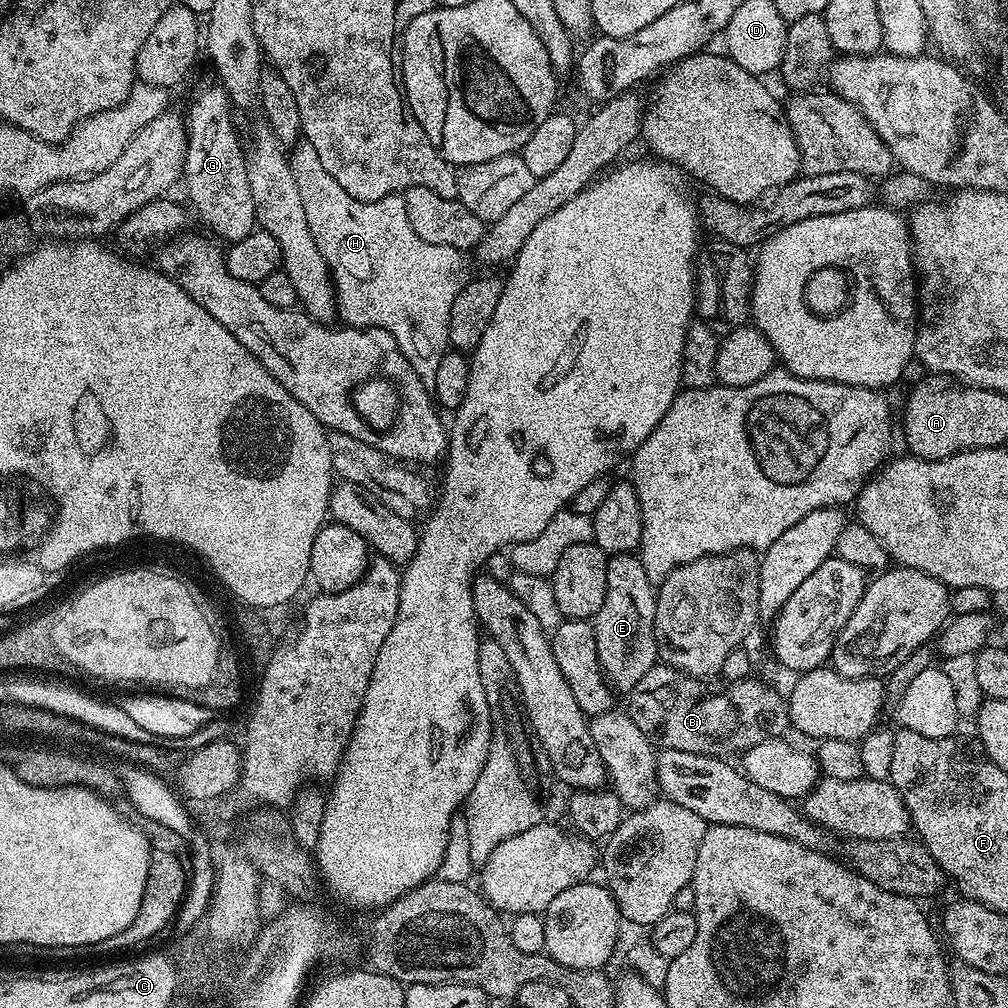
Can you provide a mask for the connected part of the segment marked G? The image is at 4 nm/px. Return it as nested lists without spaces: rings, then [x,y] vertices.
[[[216,82],[206,85],[186,111],[188,145],[182,184],[188,187],[187,203],[196,207],[201,222],[213,232],[211,235],[221,236],[224,242],[246,238],[257,227],[246,151],[240,145],[232,112],[234,105],[228,93]]]

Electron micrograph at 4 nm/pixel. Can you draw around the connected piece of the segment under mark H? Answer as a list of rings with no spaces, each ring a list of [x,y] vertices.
[[[306,142],[297,143],[291,149],[290,159],[294,182],[298,182],[298,191],[302,194],[302,210],[306,210],[310,234],[332,270],[336,303],[342,320],[344,316],[343,323],[365,330],[385,328],[396,343],[393,345],[408,359],[410,366],[414,366],[414,374],[418,374],[424,384],[431,385],[434,374],[438,374],[438,362],[442,362],[444,353],[450,348],[450,306],[454,306],[454,298],[470,279],[468,268],[460,257],[463,256],[461,249],[438,246],[418,238],[418,234],[414,234],[414,226],[410,226],[410,218],[406,218],[403,195],[393,194],[363,204],[346,194],[346,190],[326,174],[314,146]]]

